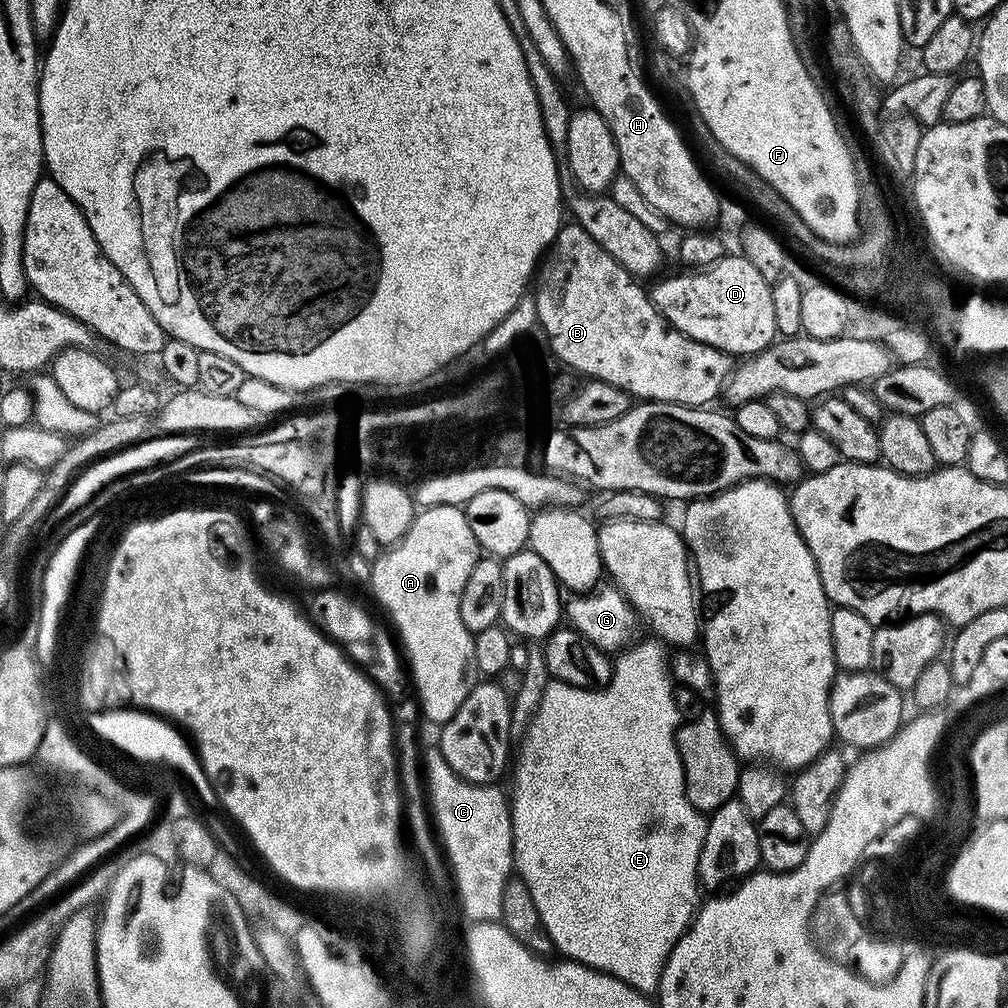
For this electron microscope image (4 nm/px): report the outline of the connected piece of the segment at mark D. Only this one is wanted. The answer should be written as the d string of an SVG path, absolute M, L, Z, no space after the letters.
M725 254L717 264L703 270L680 270L676 276L676 296L680 299L680 321L678 327L683 336L703 344L714 346L720 352L727 352L736 358L755 356L766 351L777 339L774 326L774 298L772 285L768 284L762 272L748 262L741 254Z

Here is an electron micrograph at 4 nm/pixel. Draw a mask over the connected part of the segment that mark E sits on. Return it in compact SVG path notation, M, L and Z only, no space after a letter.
M641 639L624 648L615 657L612 680L605 688L576 688L574 685L559 682L550 682L546 686L537 714L529 725L524 740L518 745L520 757L517 760L515 757L514 760L516 785L513 786L512 792L510 790L514 868L529 887L538 910L540 924L552 939L555 951L561 957L608 972L614 978L645 994L655 993L659 989L664 963L671 954L669 945L672 941L680 941L680 936L688 929L697 911L696 867L708 829L705 813L698 811L686 798L684 767L676 749L676 729L682 719L676 708L674 681L670 675L670 652L663 640L651 639Z

